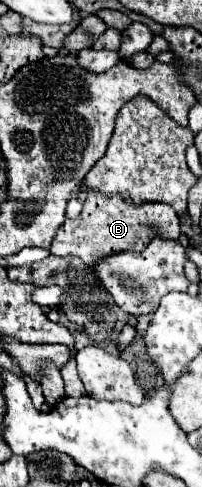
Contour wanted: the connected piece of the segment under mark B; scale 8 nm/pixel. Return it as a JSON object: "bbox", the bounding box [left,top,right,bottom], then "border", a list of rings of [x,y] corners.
{"bbox":[49,194,181,268],"border":[[[87,194],[83,202],[83,212],[75,220],[65,220],[63,226],[57,230],[53,244],[49,252],[53,256],[79,256],[83,262],[89,264],[89,268],[95,268],[95,262],[107,254],[113,252],[141,252],[147,242],[151,240],[151,234],[161,234],[167,240],[177,240],[181,236],[179,228],[179,216],[171,206],[167,204],[141,204],[131,206],[123,202],[123,198],[107,198],[105,194]]]}

